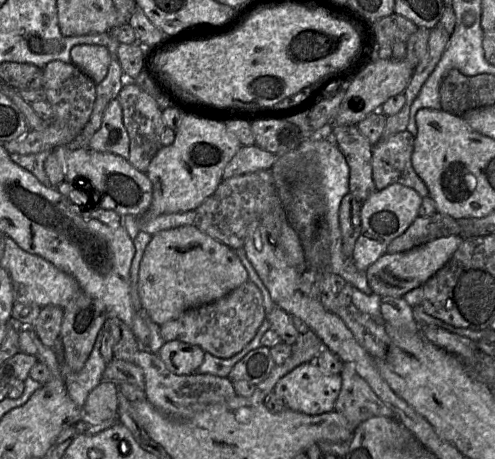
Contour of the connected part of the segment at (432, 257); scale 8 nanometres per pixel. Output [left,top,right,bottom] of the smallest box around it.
[366,235,462,297]

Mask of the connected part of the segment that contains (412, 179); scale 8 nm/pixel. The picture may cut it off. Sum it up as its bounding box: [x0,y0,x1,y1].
[372,131,429,198]

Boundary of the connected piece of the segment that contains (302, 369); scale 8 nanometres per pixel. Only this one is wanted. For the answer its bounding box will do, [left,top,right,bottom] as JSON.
[273,362,342,415]

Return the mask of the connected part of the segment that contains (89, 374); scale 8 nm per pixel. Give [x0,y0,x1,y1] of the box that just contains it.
[65,330,107,408]

